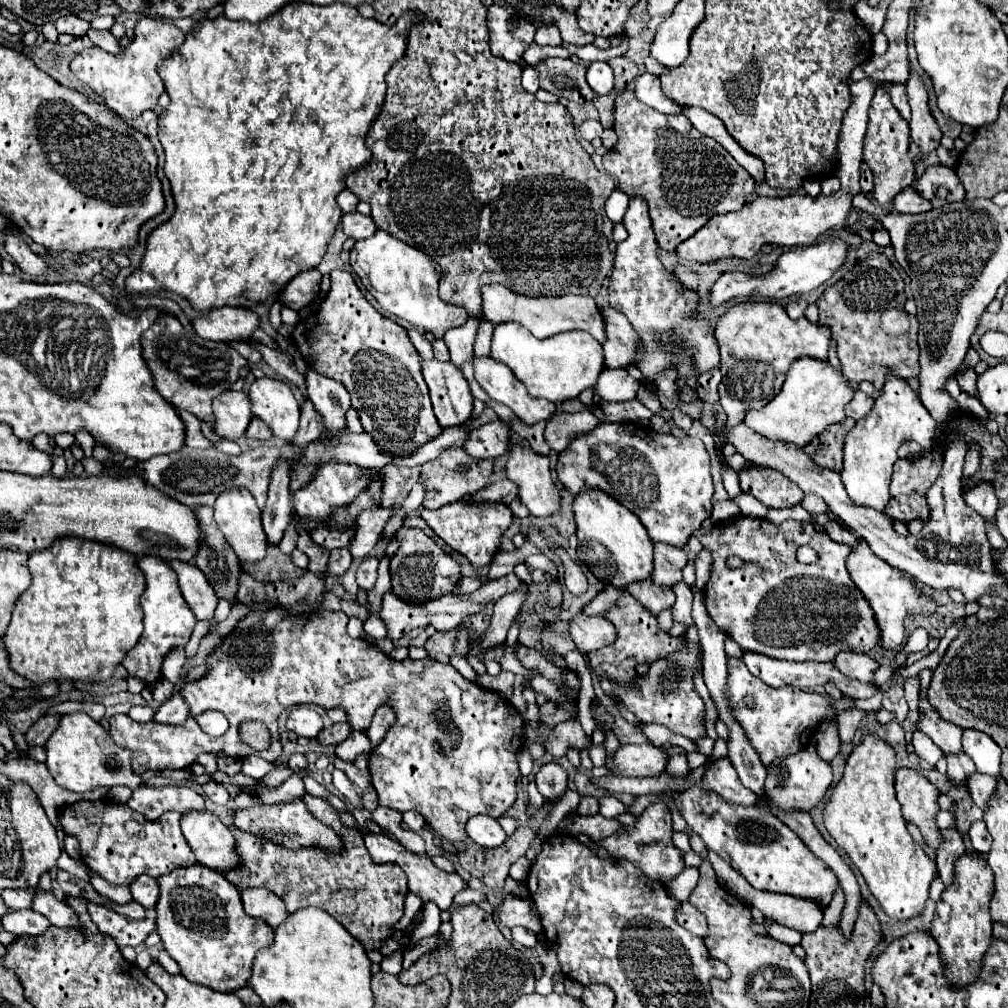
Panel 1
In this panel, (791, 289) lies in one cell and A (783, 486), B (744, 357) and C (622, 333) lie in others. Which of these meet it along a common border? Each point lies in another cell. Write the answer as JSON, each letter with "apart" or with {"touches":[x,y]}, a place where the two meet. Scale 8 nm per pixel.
{"A":"apart","B":{"touches":[763,299]},"C":"apart"}

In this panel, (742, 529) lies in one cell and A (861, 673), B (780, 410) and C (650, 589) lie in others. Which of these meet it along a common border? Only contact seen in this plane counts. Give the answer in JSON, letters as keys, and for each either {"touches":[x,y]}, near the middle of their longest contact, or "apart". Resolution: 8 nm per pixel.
{"A":{"touches":[849,650]},"B":"apart","C":"apart"}

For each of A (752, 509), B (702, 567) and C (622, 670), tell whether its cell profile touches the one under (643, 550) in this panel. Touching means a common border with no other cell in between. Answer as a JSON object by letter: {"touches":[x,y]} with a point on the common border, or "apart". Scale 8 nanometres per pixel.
{"A":"apart","B":"apart","C":{"touches":[613,586]}}

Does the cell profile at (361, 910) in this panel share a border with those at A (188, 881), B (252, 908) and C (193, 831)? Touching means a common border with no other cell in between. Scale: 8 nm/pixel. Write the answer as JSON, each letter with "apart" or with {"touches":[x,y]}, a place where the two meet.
{"A":{"touches":[230,882]},"B":{"touches":[273,892]},"C":{"touches":[235,850]}}

